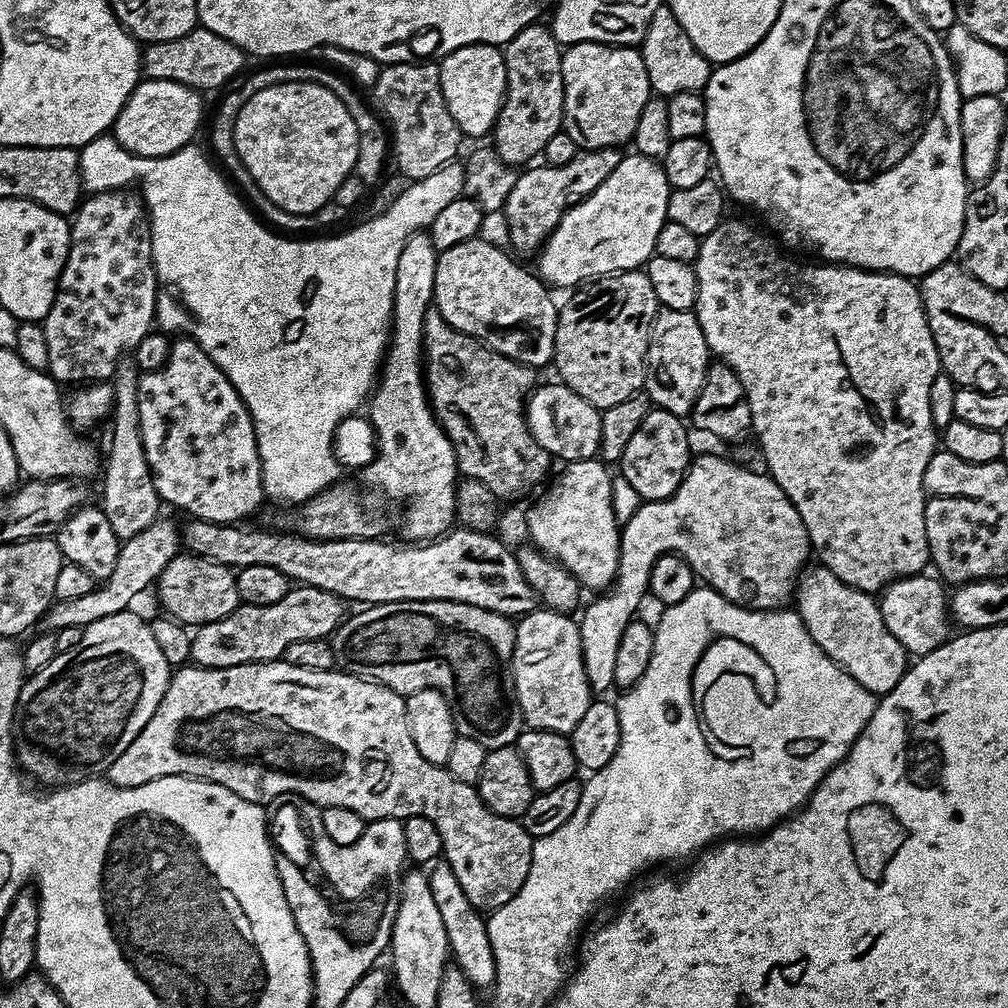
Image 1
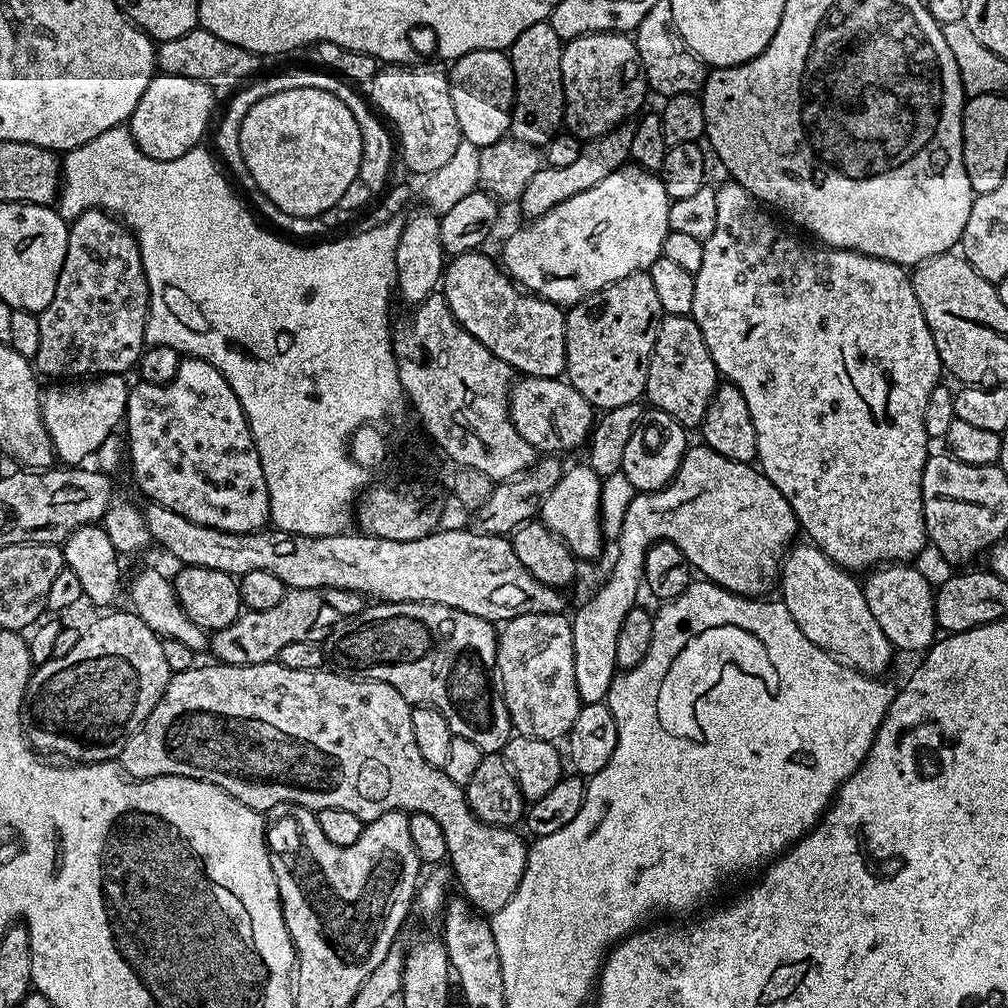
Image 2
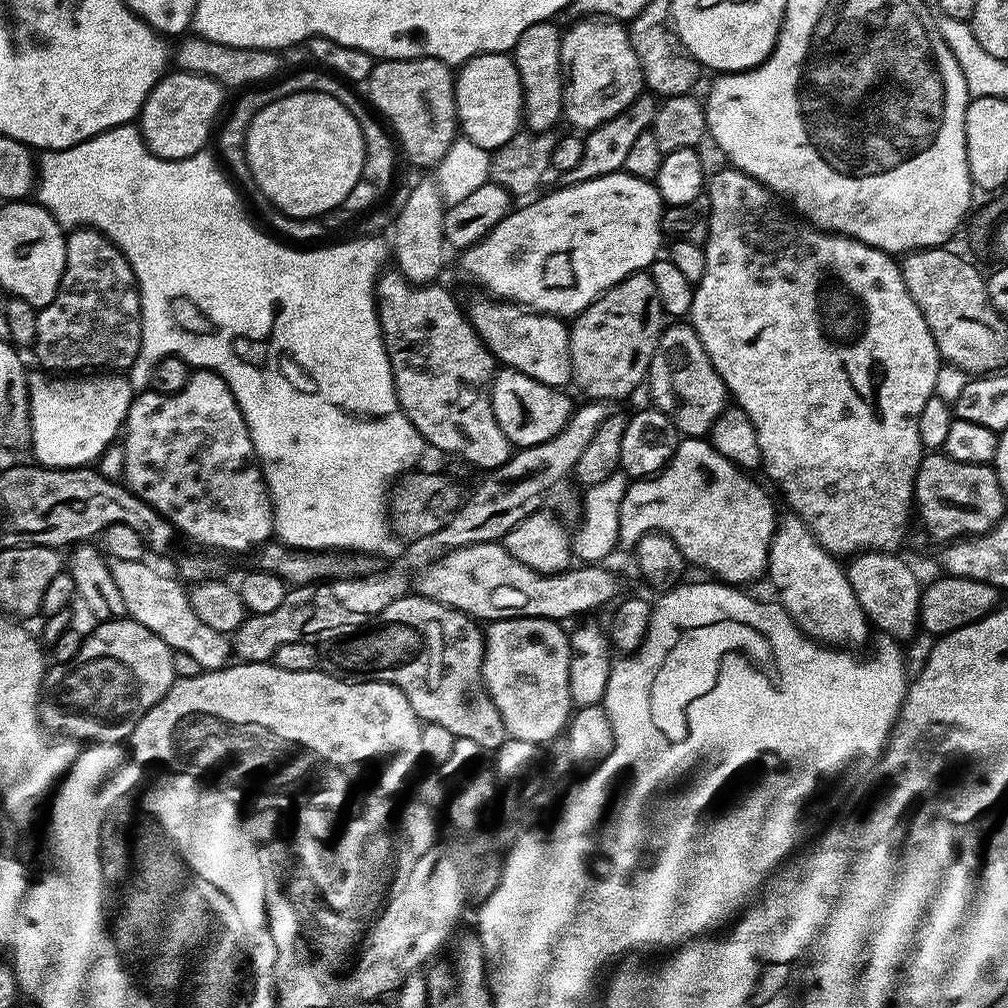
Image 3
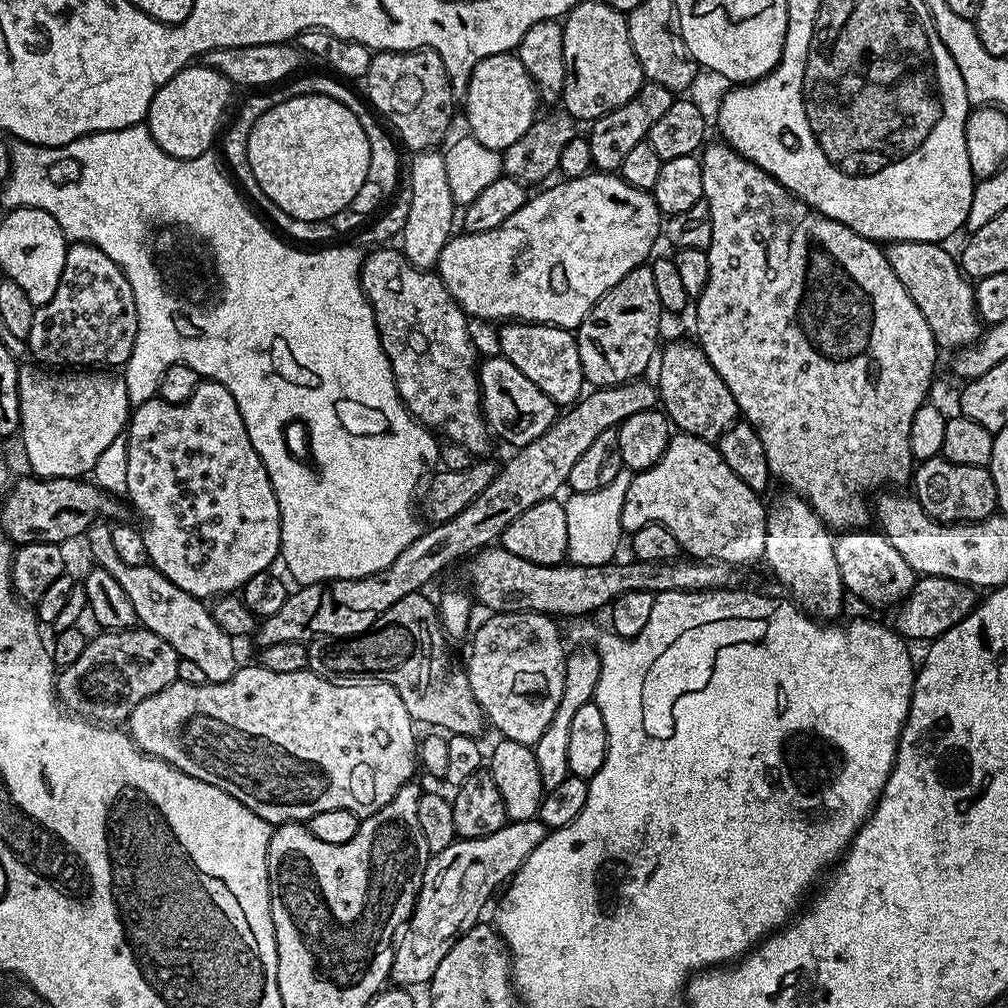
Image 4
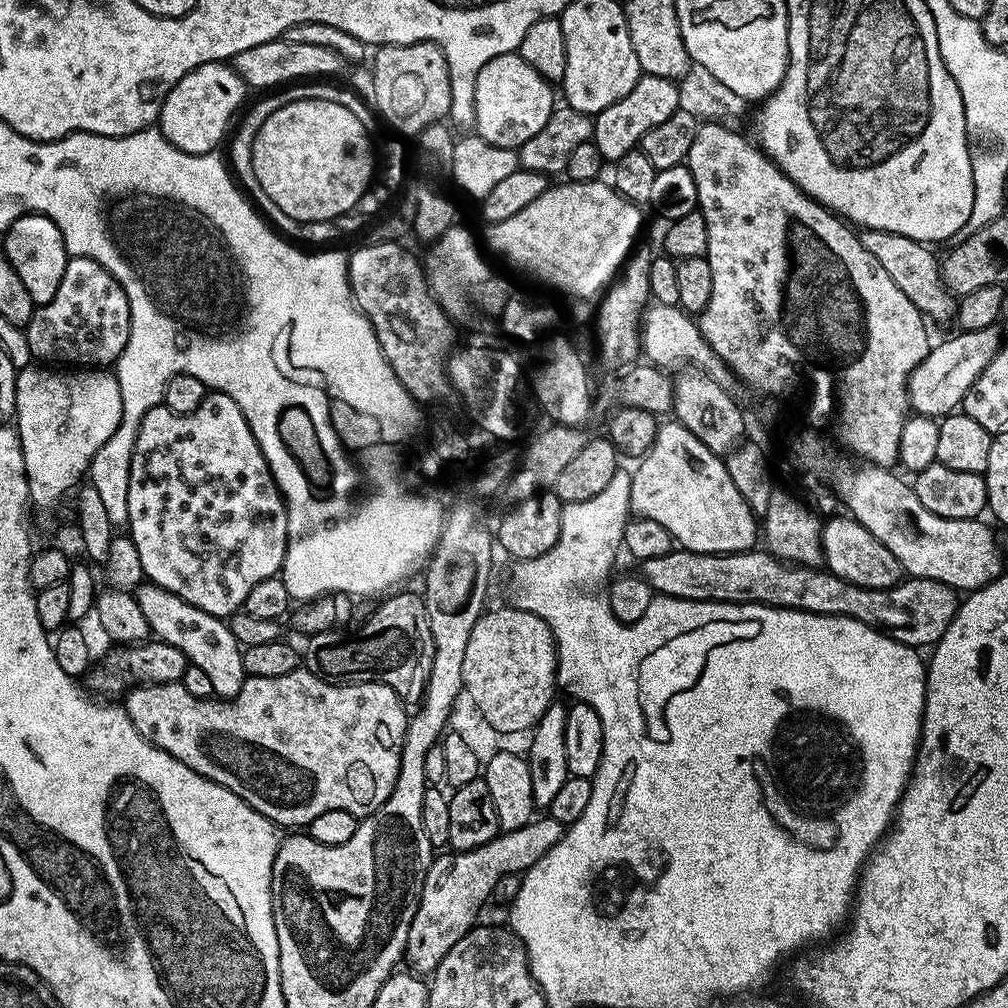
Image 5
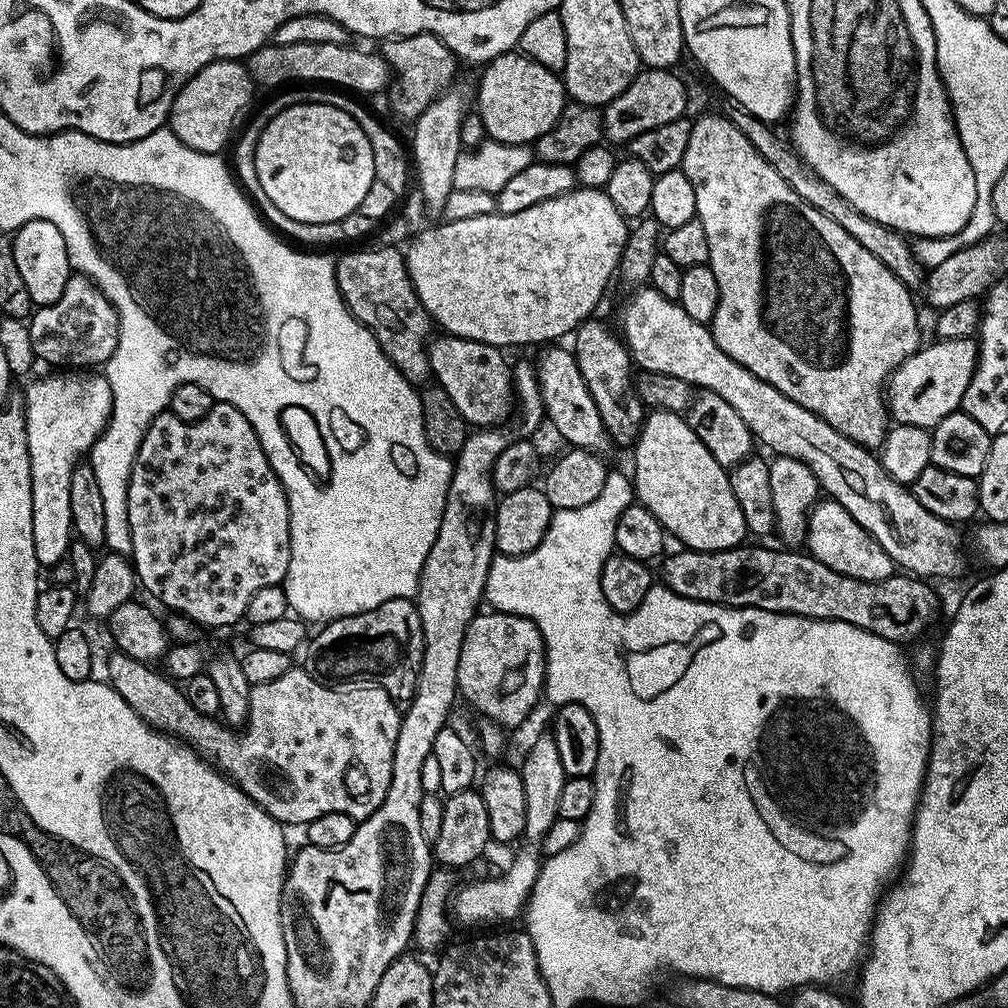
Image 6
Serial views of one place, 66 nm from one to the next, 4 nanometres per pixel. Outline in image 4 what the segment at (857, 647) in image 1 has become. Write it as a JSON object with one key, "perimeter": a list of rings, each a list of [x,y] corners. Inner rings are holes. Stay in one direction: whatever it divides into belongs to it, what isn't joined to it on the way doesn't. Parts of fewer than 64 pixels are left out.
{"perimeter":[[[791,490],[781,491],[781,496],[776,496],[767,505],[768,517],[766,518],[766,550],[762,557],[763,563],[768,563],[770,571],[776,575],[776,580],[785,588],[787,595],[809,617],[819,618],[824,622],[832,622],[836,615],[844,608],[846,589],[842,582],[842,574],[838,570],[838,558],[834,558],[836,541],[833,533],[820,520],[819,514],[808,505],[806,500],[797,496]]]}

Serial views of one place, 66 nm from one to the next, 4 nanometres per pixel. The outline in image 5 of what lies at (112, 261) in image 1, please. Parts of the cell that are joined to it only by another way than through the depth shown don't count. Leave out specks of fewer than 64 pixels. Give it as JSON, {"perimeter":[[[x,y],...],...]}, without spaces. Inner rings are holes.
{"perimeter":[[[74,256],[69,259],[66,270],[62,274],[62,282],[58,282],[58,294],[54,294],[50,303],[37,307],[35,314],[32,315],[28,323],[26,335],[28,335],[28,348],[37,356],[33,356],[37,361],[47,362],[52,366],[112,366],[122,354],[122,350],[126,350],[126,342],[130,338],[130,302],[126,298],[122,286],[101,264],[94,262],[89,256]]]}

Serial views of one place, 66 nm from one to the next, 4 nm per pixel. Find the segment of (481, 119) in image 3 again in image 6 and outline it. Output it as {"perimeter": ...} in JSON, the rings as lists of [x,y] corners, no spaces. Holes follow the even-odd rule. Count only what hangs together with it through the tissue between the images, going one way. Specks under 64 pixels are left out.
{"perimeter":[[[519,50],[503,52],[488,64],[483,65],[480,76],[480,105],[478,111],[489,141],[508,144],[531,145],[539,136],[546,134],[562,114],[566,103],[563,79],[546,66],[534,62]]]}

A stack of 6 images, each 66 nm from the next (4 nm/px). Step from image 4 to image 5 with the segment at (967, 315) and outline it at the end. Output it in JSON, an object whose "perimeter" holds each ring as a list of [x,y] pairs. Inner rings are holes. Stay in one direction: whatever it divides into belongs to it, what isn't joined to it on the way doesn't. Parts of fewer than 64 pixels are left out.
{"perimeter":[[[873,228],[863,229],[859,233],[859,238],[862,246],[866,246],[866,250],[870,250],[870,254],[878,258],[878,262],[882,262],[882,267],[886,269],[886,274],[890,274],[890,279],[898,285],[898,290],[902,290],[902,294],[906,294],[906,298],[914,302],[921,316],[929,321],[951,321],[955,317],[957,301],[944,284],[941,261],[938,256],[936,260],[935,254],[928,249],[931,247],[927,243],[906,238],[902,234],[883,232]]]}

